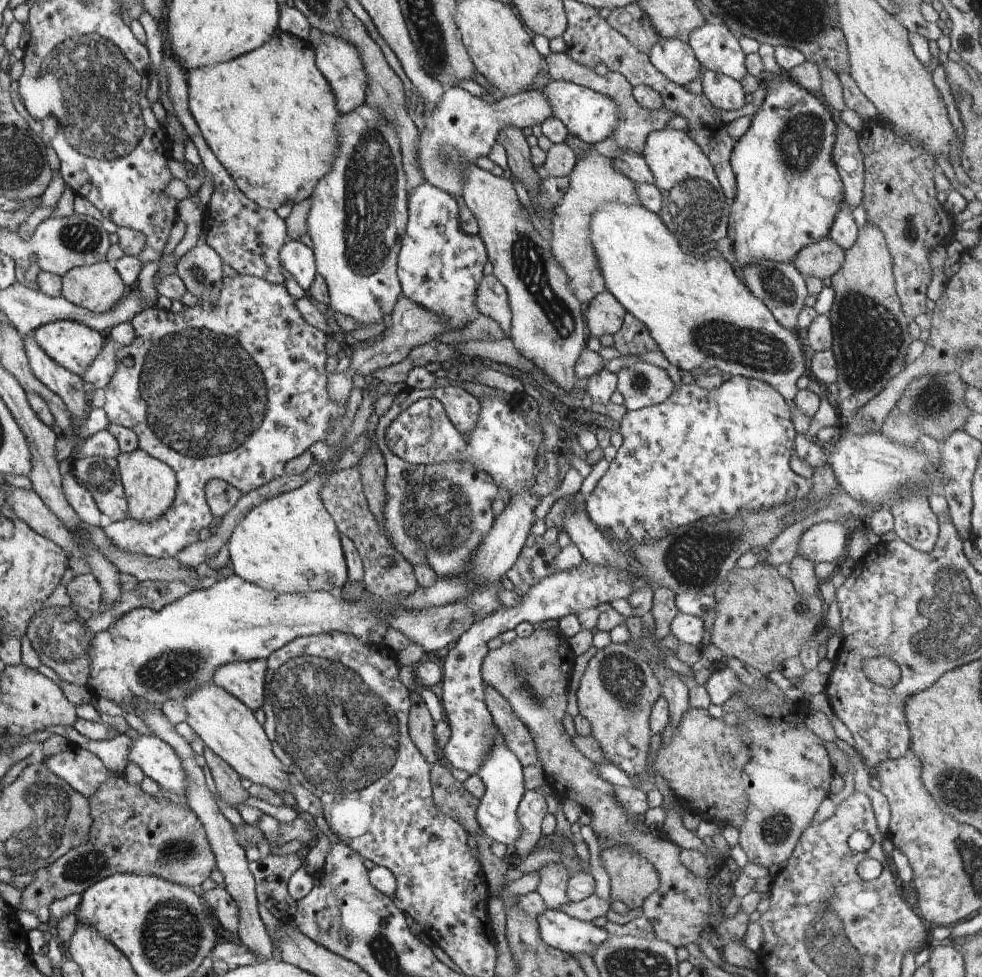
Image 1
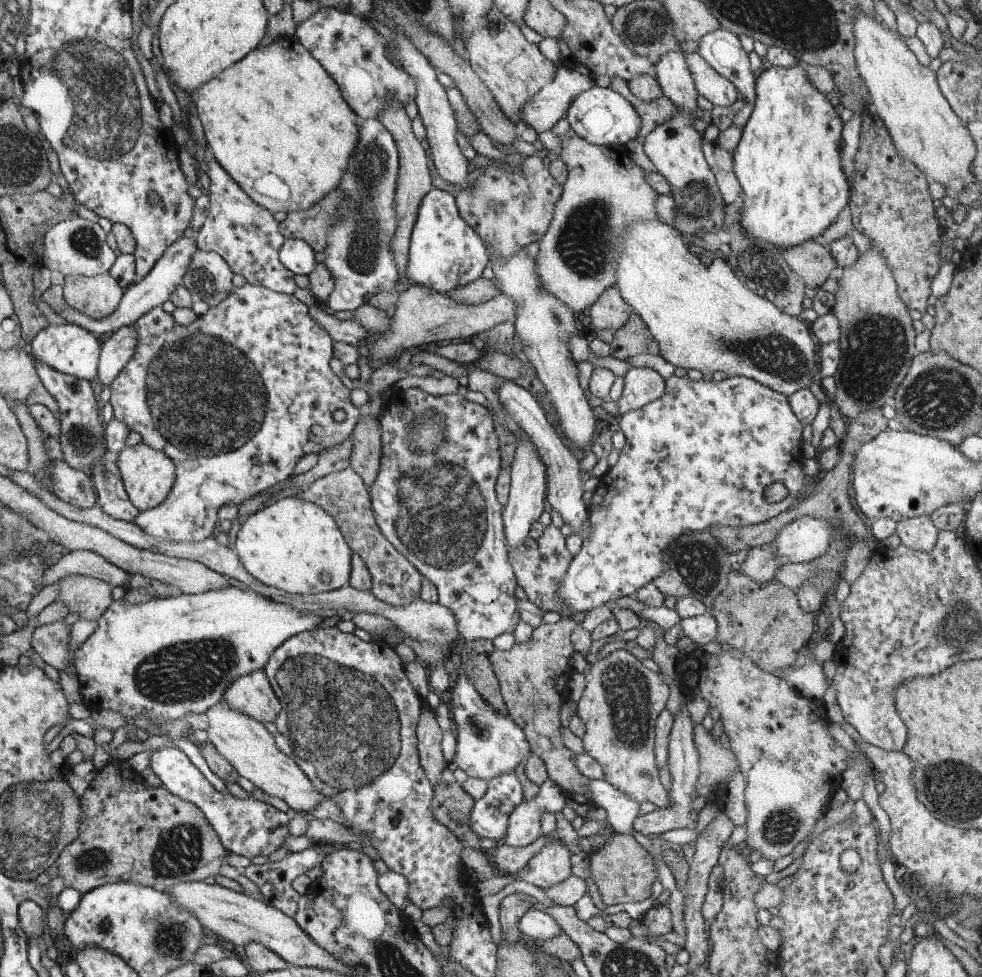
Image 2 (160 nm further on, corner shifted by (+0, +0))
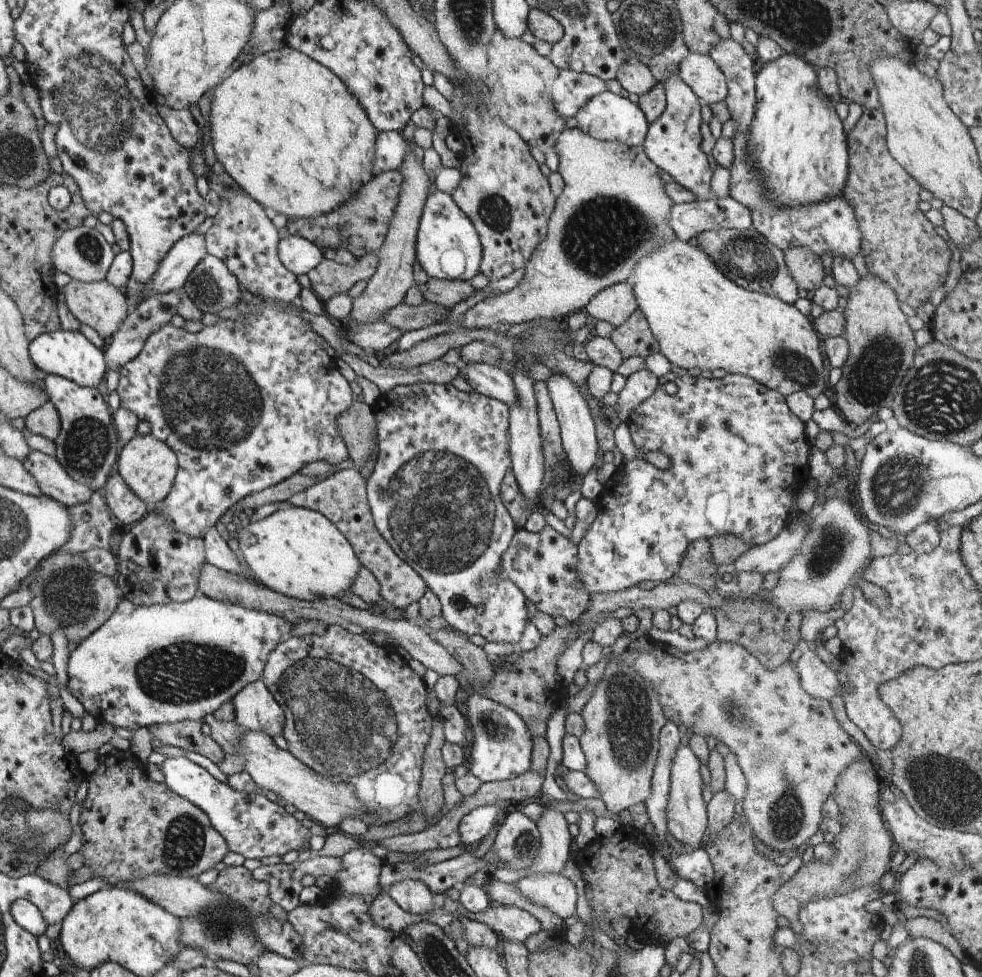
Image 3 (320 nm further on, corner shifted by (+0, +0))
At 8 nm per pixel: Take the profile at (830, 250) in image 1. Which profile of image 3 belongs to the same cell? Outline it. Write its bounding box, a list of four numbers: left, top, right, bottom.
[782,247,826,291]

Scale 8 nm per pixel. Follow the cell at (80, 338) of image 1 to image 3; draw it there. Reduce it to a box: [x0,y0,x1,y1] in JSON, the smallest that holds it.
[29,330,106,387]

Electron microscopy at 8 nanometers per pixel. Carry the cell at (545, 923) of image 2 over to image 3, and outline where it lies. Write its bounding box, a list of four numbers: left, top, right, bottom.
[443,893,542,943]

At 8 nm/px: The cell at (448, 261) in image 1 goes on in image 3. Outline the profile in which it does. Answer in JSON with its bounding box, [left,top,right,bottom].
[415,189,483,281]

